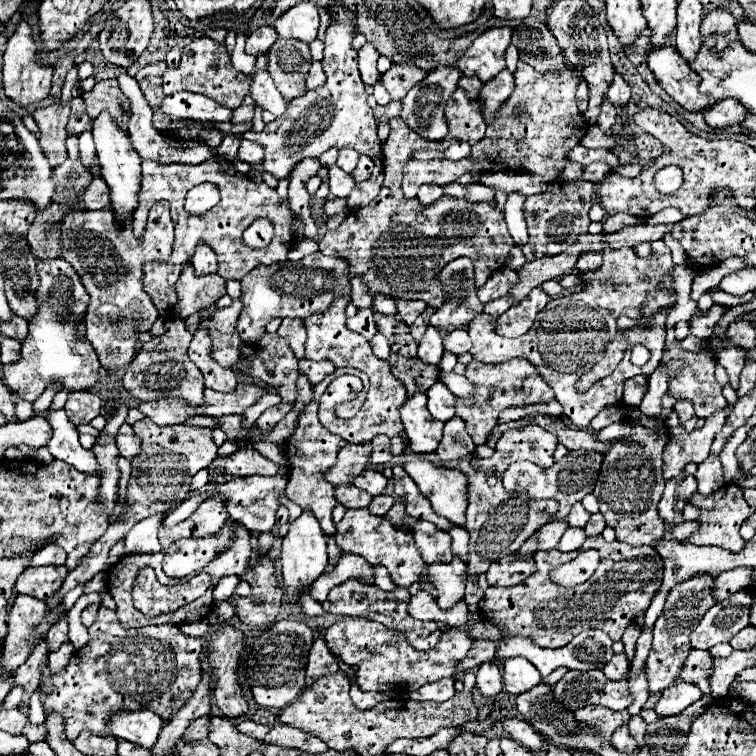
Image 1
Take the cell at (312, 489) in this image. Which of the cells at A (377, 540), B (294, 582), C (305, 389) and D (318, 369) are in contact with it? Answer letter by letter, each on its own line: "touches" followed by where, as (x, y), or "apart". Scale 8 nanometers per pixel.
A: touches (336, 530)
B: touches (316, 519)
C: touches (310, 399)
D: touches (323, 378)

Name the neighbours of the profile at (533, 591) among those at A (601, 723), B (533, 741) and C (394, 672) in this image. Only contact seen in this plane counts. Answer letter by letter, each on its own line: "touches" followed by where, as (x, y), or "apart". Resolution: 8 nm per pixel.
A: apart
B: apart
C: touches (481, 612)

